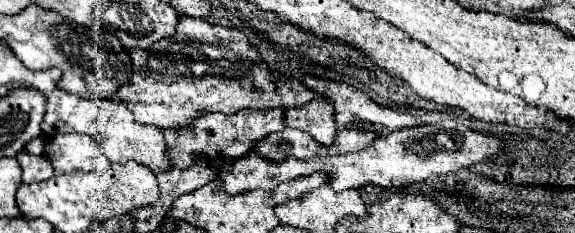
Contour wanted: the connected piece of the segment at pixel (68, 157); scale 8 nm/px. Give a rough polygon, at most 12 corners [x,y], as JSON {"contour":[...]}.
{"contour":[[51,137],[55,175],[105,171],[111,163],[91,137]]}

